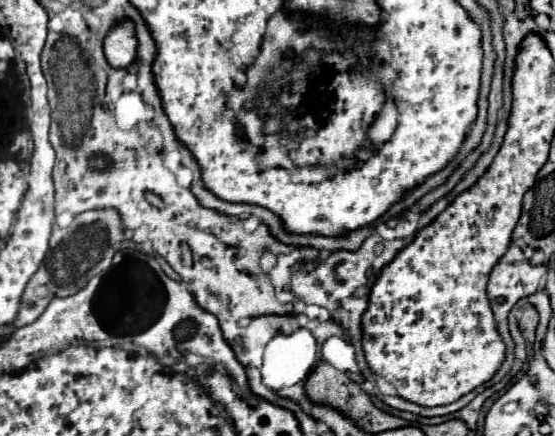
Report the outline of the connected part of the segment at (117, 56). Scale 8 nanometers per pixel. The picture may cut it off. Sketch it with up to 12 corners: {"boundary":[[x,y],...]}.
{"boundary":[[131,21],[117,23],[105,39],[105,57],[113,67],[135,59]]}

